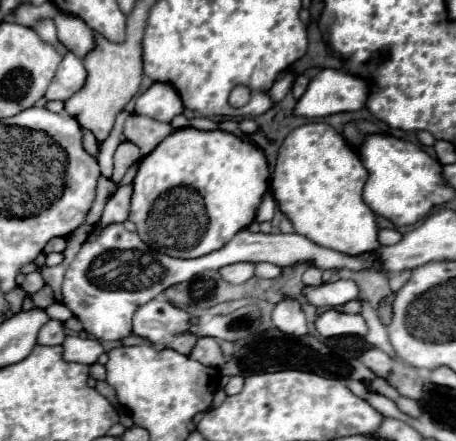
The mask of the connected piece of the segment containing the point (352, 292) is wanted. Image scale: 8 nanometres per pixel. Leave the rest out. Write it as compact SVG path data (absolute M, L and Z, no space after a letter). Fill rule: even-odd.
M333 281L333 283L321 283L319 287L305 287L303 295L307 301L315 307L337 307L347 301L353 301L359 297L359 289L353 281Z

